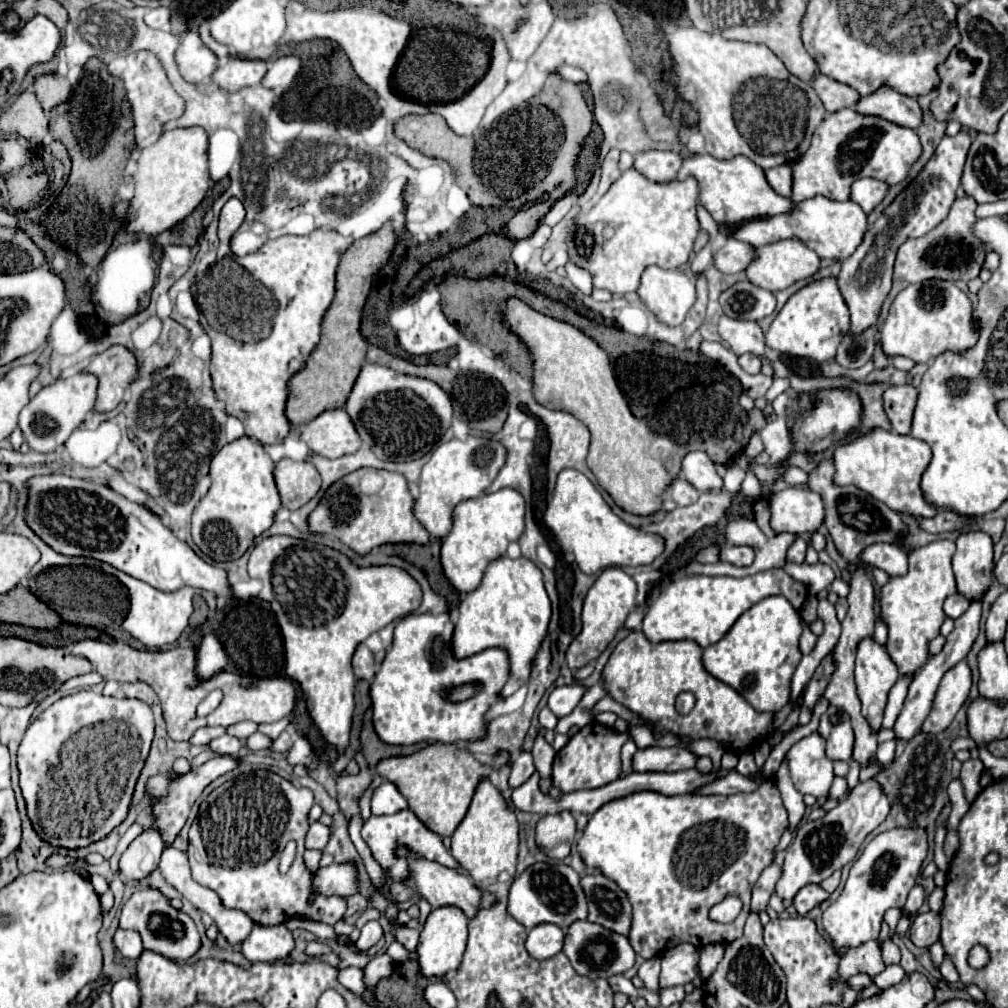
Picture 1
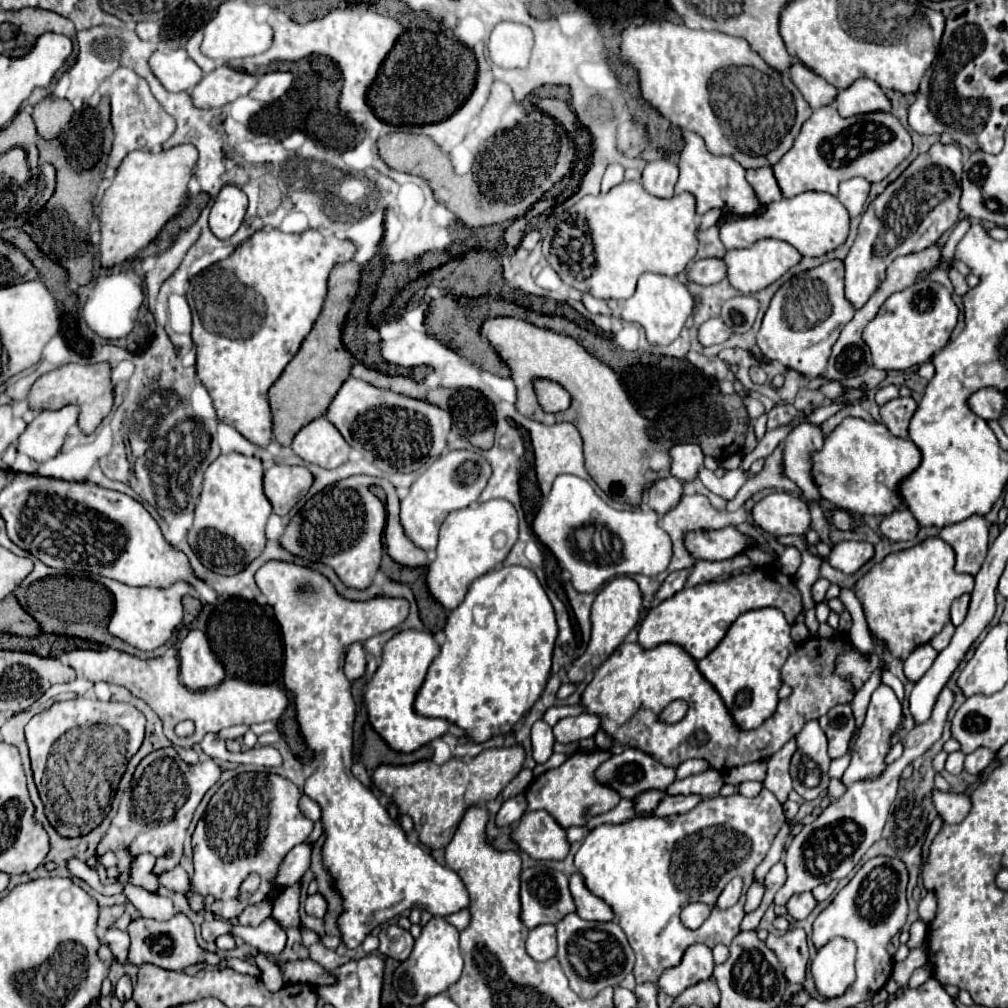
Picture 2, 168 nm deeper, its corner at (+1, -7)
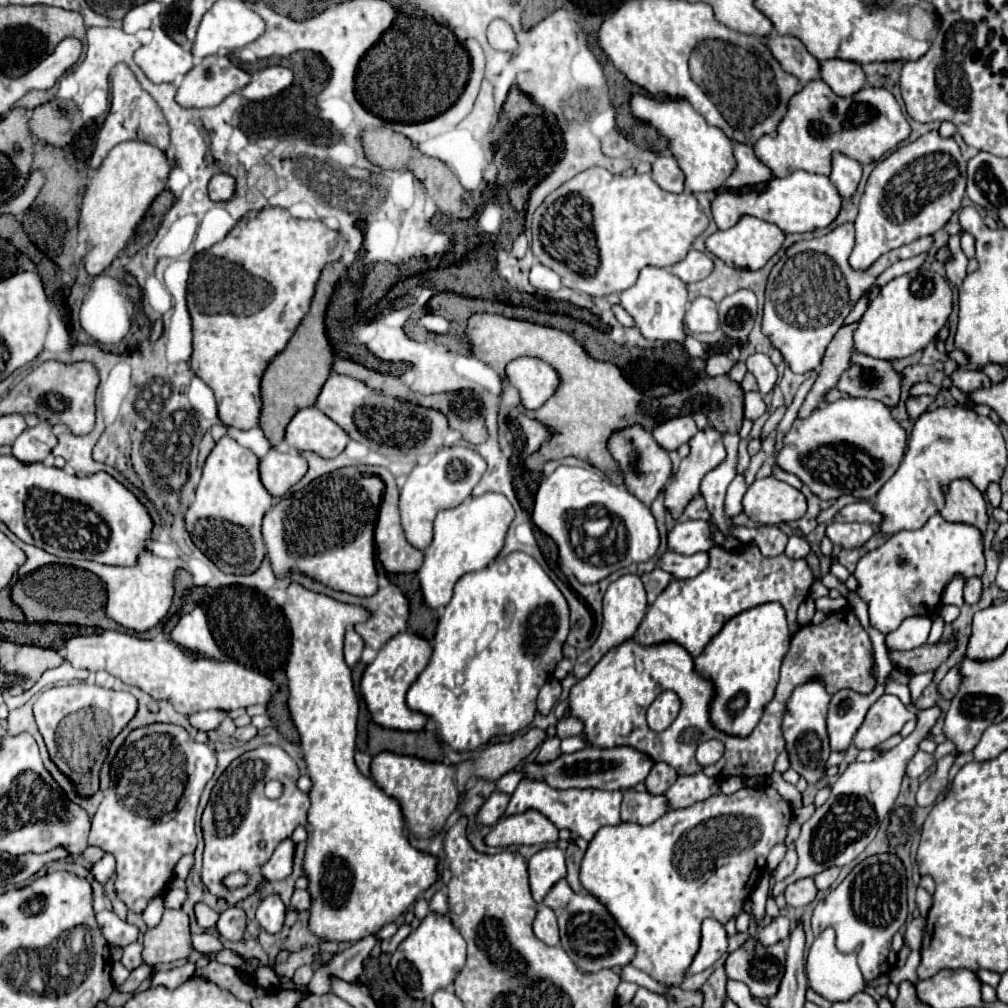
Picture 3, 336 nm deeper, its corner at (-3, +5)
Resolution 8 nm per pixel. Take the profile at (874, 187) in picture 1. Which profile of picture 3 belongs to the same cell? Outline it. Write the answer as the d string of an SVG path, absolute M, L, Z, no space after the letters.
M835 153L833 155L833 171L831 171L829 179L837 187L841 197L851 199L861 181L861 165L841 153Z

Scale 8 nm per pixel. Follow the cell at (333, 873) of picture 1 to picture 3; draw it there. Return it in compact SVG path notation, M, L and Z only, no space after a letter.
M297 889L297 891L293 893L293 897L291 897L291 907L293 907L295 911L305 911L305 909L309 909L309 907L311 907L311 895L309 895L307 891Z

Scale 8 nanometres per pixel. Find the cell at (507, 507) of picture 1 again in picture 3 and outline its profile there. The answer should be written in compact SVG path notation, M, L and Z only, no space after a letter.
M485 493L481 497L469 497L453 509L439 511L435 525L433 525L433 543L425 551L425 561L419 569L419 583L421 583L425 603L433 609L445 607L447 601L451 601L451 593L453 593L455 581L459 581L459 577L463 577L469 571L479 571L479 569L487 567L501 553L503 543L505 543L505 535L507 535L513 519L515 519L515 509L509 503L509 499L501 493Z

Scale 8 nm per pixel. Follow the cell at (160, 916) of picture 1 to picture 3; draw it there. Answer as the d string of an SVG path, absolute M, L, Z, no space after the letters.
M165 909L157 927L143 935L143 961L147 965L171 963L191 953L189 915L183 909Z

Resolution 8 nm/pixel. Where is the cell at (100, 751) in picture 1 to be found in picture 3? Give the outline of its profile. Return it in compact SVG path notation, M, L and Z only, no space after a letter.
M89 683L47 689L37 697L33 705L33 715L45 739L49 757L55 757L57 753L55 737L59 737L57 759L61 759L61 763L55 763L55 765L61 769L61 773L65 773L63 769L69 769L65 775L69 775L73 789L79 797L93 797L99 791L99 771L105 765L105 759L109 753L107 749L111 747L113 739L135 717L135 713L137 713L137 699L131 693L111 691L111 689L103 689L99 685L89 685Z

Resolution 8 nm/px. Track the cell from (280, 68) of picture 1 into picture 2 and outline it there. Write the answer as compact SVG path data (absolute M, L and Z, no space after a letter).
M281 71L267 73L259 79L257 87L249 93L249 97L261 103L273 103L281 95L285 95L285 91L291 87L291 81L293 81L291 73L281 73Z

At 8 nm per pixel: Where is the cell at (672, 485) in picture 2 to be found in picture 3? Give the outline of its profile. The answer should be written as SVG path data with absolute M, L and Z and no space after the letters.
M633 425L633 427L627 427L623 431L613 433L609 439L609 451L619 461L621 469L625 473L625 487L629 491L633 491L645 505L651 505L655 501L655 497L663 491L663 487L671 479L669 453L665 449L661 449L657 445L657 441L653 439L653 435L639 425Z

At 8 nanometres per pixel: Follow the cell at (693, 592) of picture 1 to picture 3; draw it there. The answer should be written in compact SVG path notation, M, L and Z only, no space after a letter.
M713 547L709 567L703 573L693 579L673 579L657 601L649 605L635 639L643 645L675 641L697 657L731 617L769 601L779 601L787 611L789 625L795 627L797 609L809 597L811 583L813 573L805 559L795 561L787 555L763 557L753 547L745 553L729 553L723 547Z

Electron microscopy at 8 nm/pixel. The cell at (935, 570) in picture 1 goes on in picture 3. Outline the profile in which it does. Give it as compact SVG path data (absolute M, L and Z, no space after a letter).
M935 513L923 529L917 531L899 531L891 539L887 539L881 547L875 551L869 551L865 557L859 559L855 569L855 579L859 583L857 595L867 603L869 607L869 619L873 627L877 627L881 633L889 633L901 625L903 619L913 615L933 615L937 607L941 605L941 597L945 587L955 575L961 575L963 579L969 577L981 577L985 571L985 557L983 557L983 537L979 529L965 525L965 523L947 523L939 513Z

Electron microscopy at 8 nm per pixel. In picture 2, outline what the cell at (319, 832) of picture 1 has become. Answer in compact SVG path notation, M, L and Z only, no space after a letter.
M295 845L283 859L283 863L279 865L279 871L273 879L273 885L277 887L277 891L283 891L291 885L295 885L301 875L309 869L309 857L311 857L311 845Z

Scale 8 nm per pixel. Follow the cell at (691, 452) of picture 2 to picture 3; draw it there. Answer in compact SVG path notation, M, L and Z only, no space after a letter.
M677 417L655 427L653 437L665 451L677 451L683 443L695 437L697 431L699 429L691 417Z

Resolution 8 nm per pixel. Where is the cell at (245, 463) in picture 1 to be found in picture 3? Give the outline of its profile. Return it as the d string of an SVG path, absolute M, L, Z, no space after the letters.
M223 437L217 441L203 465L203 477L197 487L195 501L187 509L185 523L193 543L221 571L245 575L253 573L265 557L261 523L271 507L273 497L263 487L259 477L259 457L241 447L235 439Z

